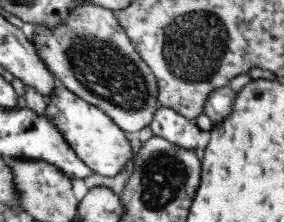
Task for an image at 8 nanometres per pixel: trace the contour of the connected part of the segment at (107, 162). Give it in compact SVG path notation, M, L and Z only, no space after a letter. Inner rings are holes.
M62 84L57 86L55 96L51 96L46 101L45 115L56 124L69 145L93 173L104 177L117 176L121 170L125 170L127 162L131 164L136 159L136 155L133 156L131 152L128 133L113 120L113 117L104 109L97 108L97 105L77 96Z

